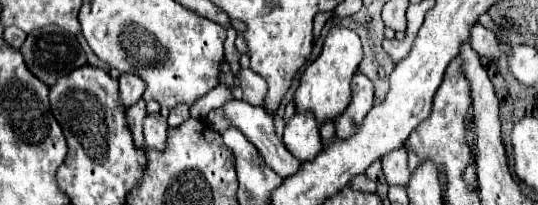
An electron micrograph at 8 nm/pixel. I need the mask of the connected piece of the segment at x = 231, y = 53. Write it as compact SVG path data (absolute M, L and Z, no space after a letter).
M231 25L231 27L226 30L226 32L227 38L224 42L224 57L226 60L228 60L232 73L234 74L234 85L239 86L237 73L241 67L239 65L240 53L235 46L237 32L233 25Z

